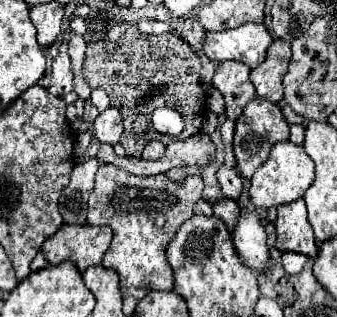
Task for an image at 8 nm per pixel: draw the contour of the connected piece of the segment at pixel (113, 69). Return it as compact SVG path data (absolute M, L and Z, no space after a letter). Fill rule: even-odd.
M125 22L111 26L103 40L87 44L83 78L91 88L103 88L111 98L111 106L115 106L121 112L125 132L119 144L125 148L127 156L139 158L145 144L151 140L159 140L167 146L173 140L185 140L201 130L203 116L207 110L207 94L199 82L201 62L179 62L179 60L181 60L179 54L173 54L173 46L163 44L163 36L143 34L139 32L135 24L125 24ZM159 106L177 110L183 116L185 130L179 136L163 136L157 130L149 128L149 134L145 134L143 138L137 138L131 128L131 122L135 120L135 116L139 112L149 116Z

